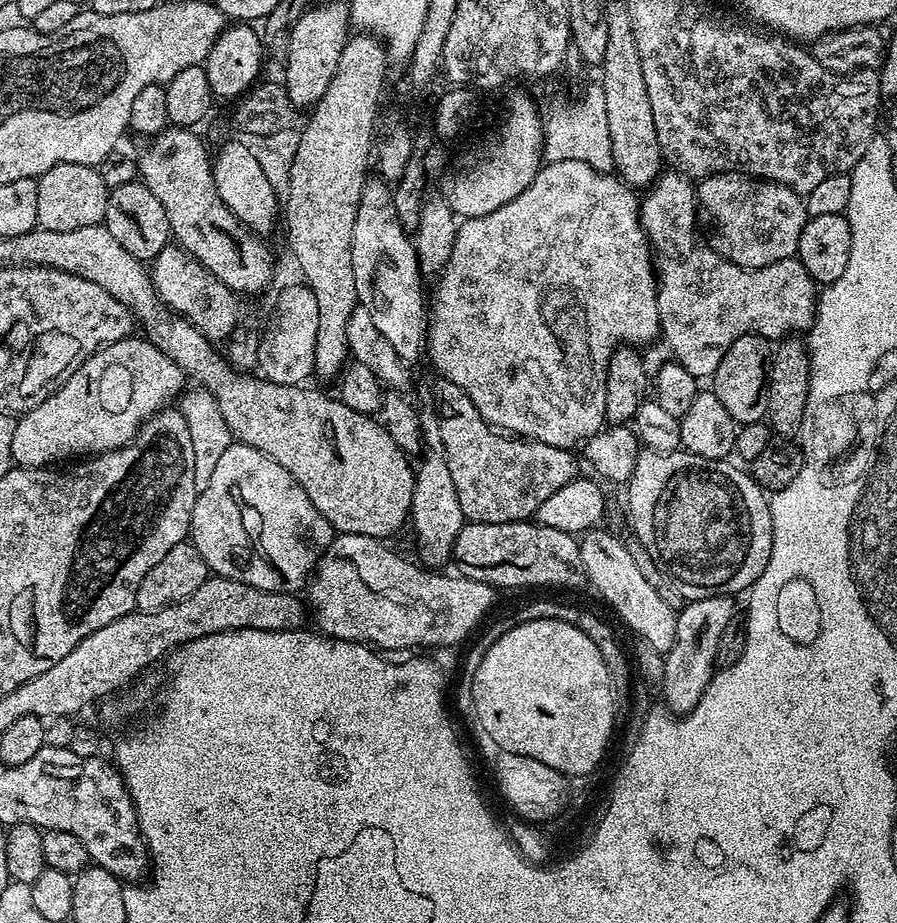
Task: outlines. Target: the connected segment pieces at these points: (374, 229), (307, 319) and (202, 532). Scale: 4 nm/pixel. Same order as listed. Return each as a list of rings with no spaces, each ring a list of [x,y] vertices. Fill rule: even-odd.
[[[369,175],[362,186],[362,194],[358,198],[358,214],[354,217],[354,234],[350,234],[350,266],[354,266],[354,286],[356,287],[356,299],[359,307],[370,310],[372,319],[376,325],[376,329],[390,341],[390,346],[394,346],[398,358],[402,358],[402,362],[406,362],[409,366],[415,365],[415,360],[419,358],[420,351],[424,348],[424,324],[426,328],[426,296],[424,300],[424,290],[420,286],[422,273],[420,270],[420,257],[416,255],[416,246],[411,235],[403,232],[402,226],[399,224],[398,215],[395,213],[394,198],[392,197],[393,189],[387,180],[381,179],[379,175]]]
[[[299,286],[300,288],[288,288],[280,296],[280,301],[276,304],[276,313],[272,316],[272,321],[269,322],[268,328],[266,324],[266,331],[261,335],[260,338],[260,349],[258,350],[258,364],[259,371],[263,373],[267,379],[278,382],[279,384],[299,384],[303,385],[304,380],[307,376],[311,377],[313,375],[312,367],[314,366],[314,346],[316,345],[316,335],[318,334],[318,301],[314,298],[314,294],[308,287]]]
[[[233,442],[223,452],[221,460],[214,465],[214,474],[210,474],[210,482],[206,482],[206,486],[199,489],[194,502],[190,542],[198,550],[198,554],[202,554],[202,558],[208,563],[209,569],[217,576],[246,582],[246,586],[254,586],[258,590],[296,594],[309,583],[312,573],[316,571],[316,563],[324,557],[324,552],[331,546],[333,535],[330,522],[326,522],[326,518],[322,518],[322,514],[318,514],[314,502],[310,502],[310,498],[306,498],[306,490],[302,490],[302,486],[298,486],[298,482],[294,482],[294,478],[290,474],[286,474],[286,470],[282,470],[282,466],[278,466],[278,462],[274,462],[274,458],[262,454],[262,450],[254,450],[254,446]]]

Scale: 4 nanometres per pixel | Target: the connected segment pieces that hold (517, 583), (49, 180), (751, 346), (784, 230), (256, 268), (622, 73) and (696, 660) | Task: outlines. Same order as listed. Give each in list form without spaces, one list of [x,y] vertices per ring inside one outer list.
[[[531,519],[493,524],[465,523],[464,529],[452,544],[451,563],[456,564],[455,571],[459,575],[476,582],[488,583],[495,590],[540,588],[543,584],[549,584],[552,588],[576,588],[586,580],[579,539],[573,533],[550,530],[550,526],[541,526]]]
[[[59,164],[46,170],[36,180],[38,186],[39,227],[46,230],[78,230],[78,226],[94,226],[103,221],[110,189],[99,171],[91,164]]]
[[[743,336],[738,338],[722,354],[722,362],[718,362],[718,370],[710,378],[710,390],[726,406],[726,414],[741,424],[759,424],[768,415],[766,410],[766,394],[768,393],[768,370],[773,345],[765,336]]]
[[[719,172],[707,176],[695,185],[695,190],[699,227],[723,260],[729,260],[743,268],[765,268],[796,256],[798,238],[802,238],[802,230],[809,218],[801,193],[769,180],[746,176],[743,172]]]
[[[169,126],[156,133],[138,157],[138,176],[162,202],[175,243],[184,248],[197,262],[218,277],[230,291],[260,292],[272,280],[272,252],[257,233],[247,228],[232,213],[230,206],[218,198],[214,186],[213,157],[192,128]]]
[[[616,2],[616,10],[609,5],[607,13],[606,54],[600,65],[600,83],[606,97],[614,170],[628,187],[644,190],[651,187],[656,177],[661,175],[664,168],[663,156],[658,145],[650,96],[646,91],[642,62],[629,12],[622,2]]]
[[[711,596],[701,600],[687,601],[677,611],[674,642],[668,652],[663,653],[665,676],[662,697],[667,711],[673,714],[683,714],[694,710],[702,698],[708,683],[714,675],[715,651],[722,630],[731,624],[736,615],[737,601],[731,596]]]

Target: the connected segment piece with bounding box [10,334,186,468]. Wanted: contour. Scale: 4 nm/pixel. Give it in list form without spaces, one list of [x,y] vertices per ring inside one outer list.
[[[139,335],[125,336],[123,340],[99,348],[86,363],[67,373],[63,383],[52,390],[57,392],[49,391],[23,413],[24,417],[21,415],[17,419],[14,442],[10,446],[12,463],[22,468],[46,468],[59,465],[59,460],[68,460],[71,456],[88,458],[133,443],[140,427],[155,412],[169,407],[185,387],[184,369],[178,367],[166,354],[162,354],[162,350]]]

